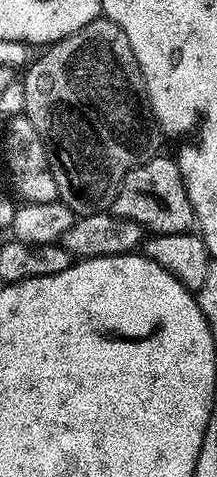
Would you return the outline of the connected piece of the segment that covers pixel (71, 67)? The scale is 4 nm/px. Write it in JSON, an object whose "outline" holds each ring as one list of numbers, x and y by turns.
{"outline":[[101,16,95,18,90,24,86,24,86,28,78,28,78,32,51,43,41,54,44,55,37,62,35,59,22,74,22,82,24,78,24,110,22,110,22,114,23,117,30,120,30,124,34,124,38,136,48,147,48,157,54,172,54,184,58,184,58,192,60,193,59,201,65,202,71,208,73,214,77,216,103,214,111,211,124,177,135,166,141,166,143,162,149,162,161,153,160,138,162,139,162,131,160,123,156,121,152,111,152,105,146,92,146,80,142,76,142,68,134,56,134,48,130,48,130,40,126,40,126,32,122,32,122,28,118,28,118,24,114,24,108,18]]}

